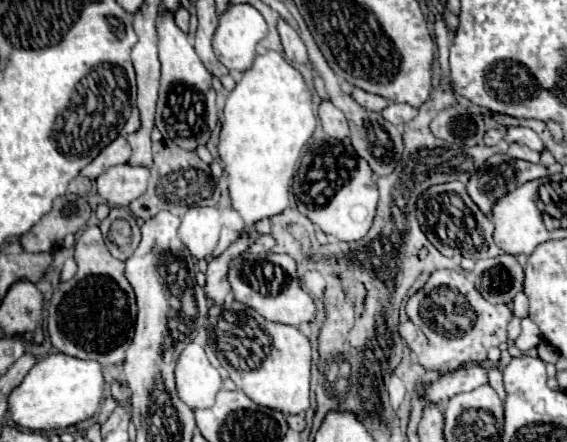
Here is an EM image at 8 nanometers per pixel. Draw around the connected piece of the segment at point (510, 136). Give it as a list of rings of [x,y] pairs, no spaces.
[[[510,126],[510,128],[506,130],[504,140],[506,140],[508,144],[514,144],[514,142],[516,142],[516,144],[524,144],[524,146],[536,150],[536,152],[542,152],[542,148],[544,148],[540,136],[538,136],[534,130],[522,128],[522,126]]]

